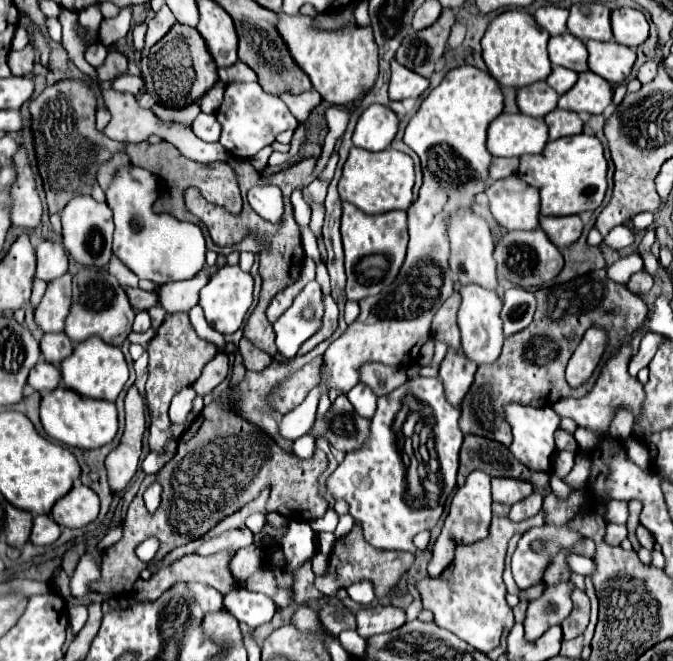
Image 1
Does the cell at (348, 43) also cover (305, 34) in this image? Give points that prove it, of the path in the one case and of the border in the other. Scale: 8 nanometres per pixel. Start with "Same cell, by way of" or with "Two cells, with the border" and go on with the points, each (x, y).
Same cell, by way of (327, 39)

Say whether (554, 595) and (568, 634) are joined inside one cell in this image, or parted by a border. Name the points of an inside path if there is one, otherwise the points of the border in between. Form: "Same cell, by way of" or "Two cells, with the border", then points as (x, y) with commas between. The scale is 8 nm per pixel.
Two cells, with the border (561, 625), (563, 620), (572, 612), (573, 601), (571, 600), (571, 592), (574, 589)

